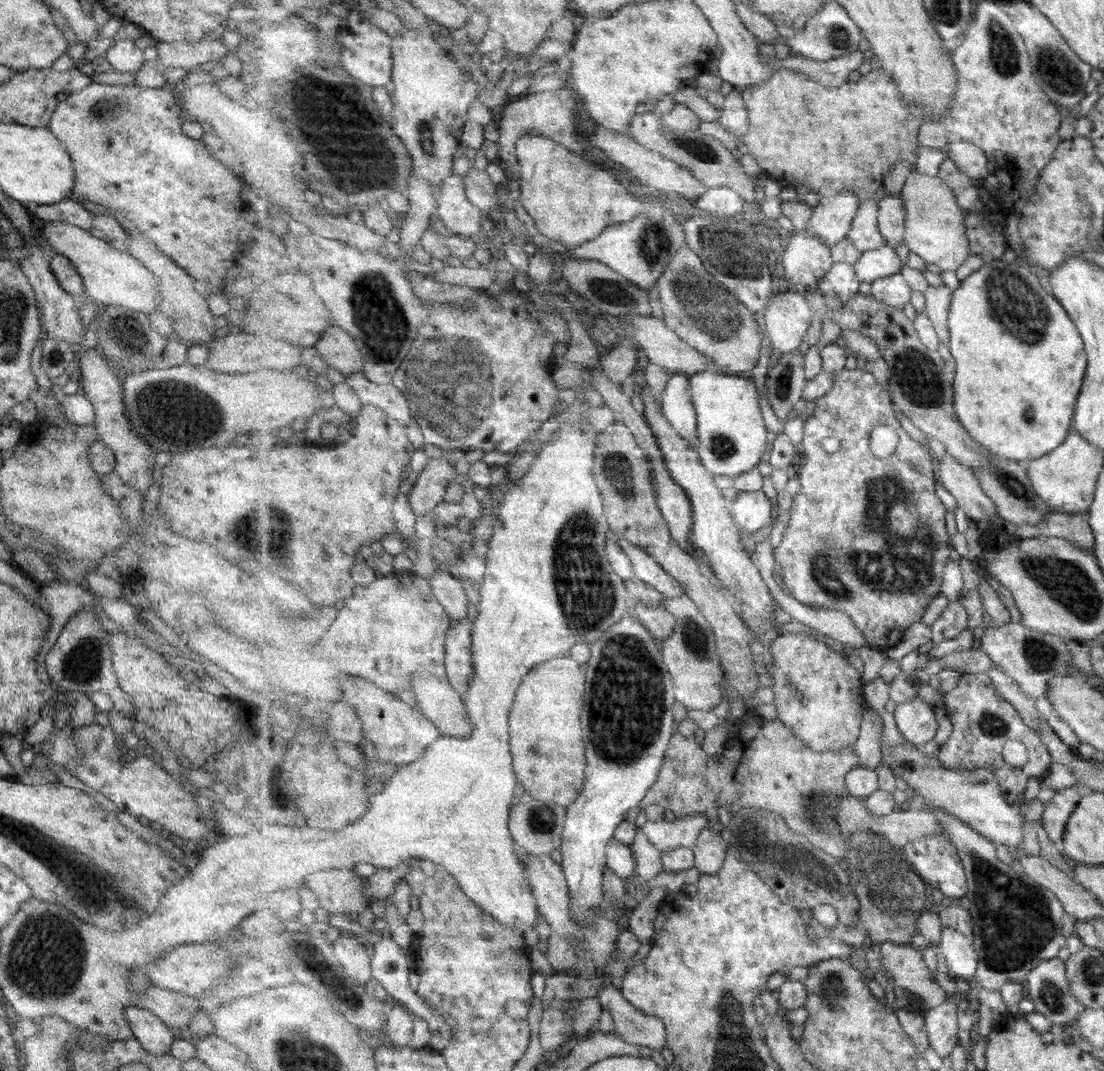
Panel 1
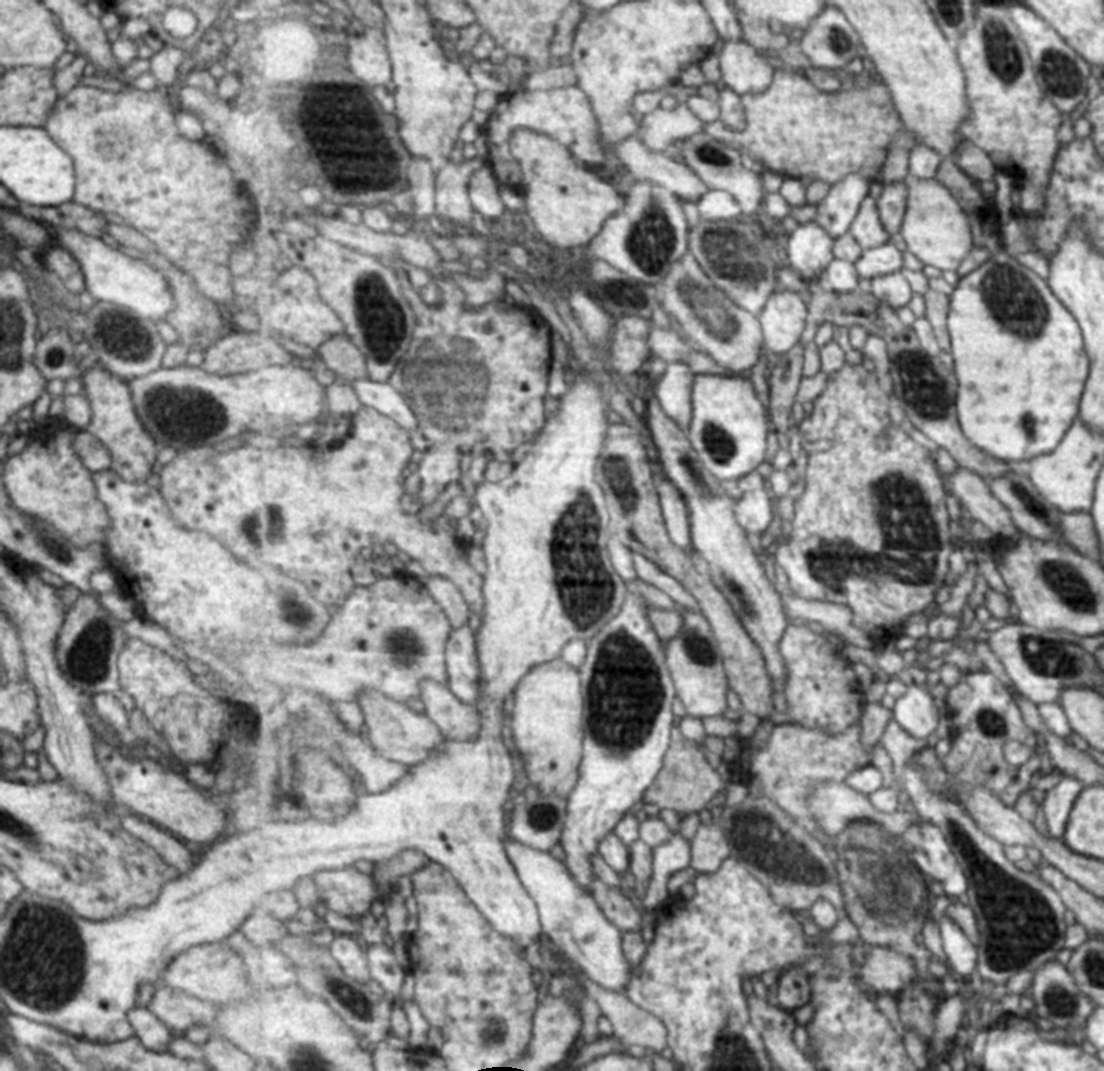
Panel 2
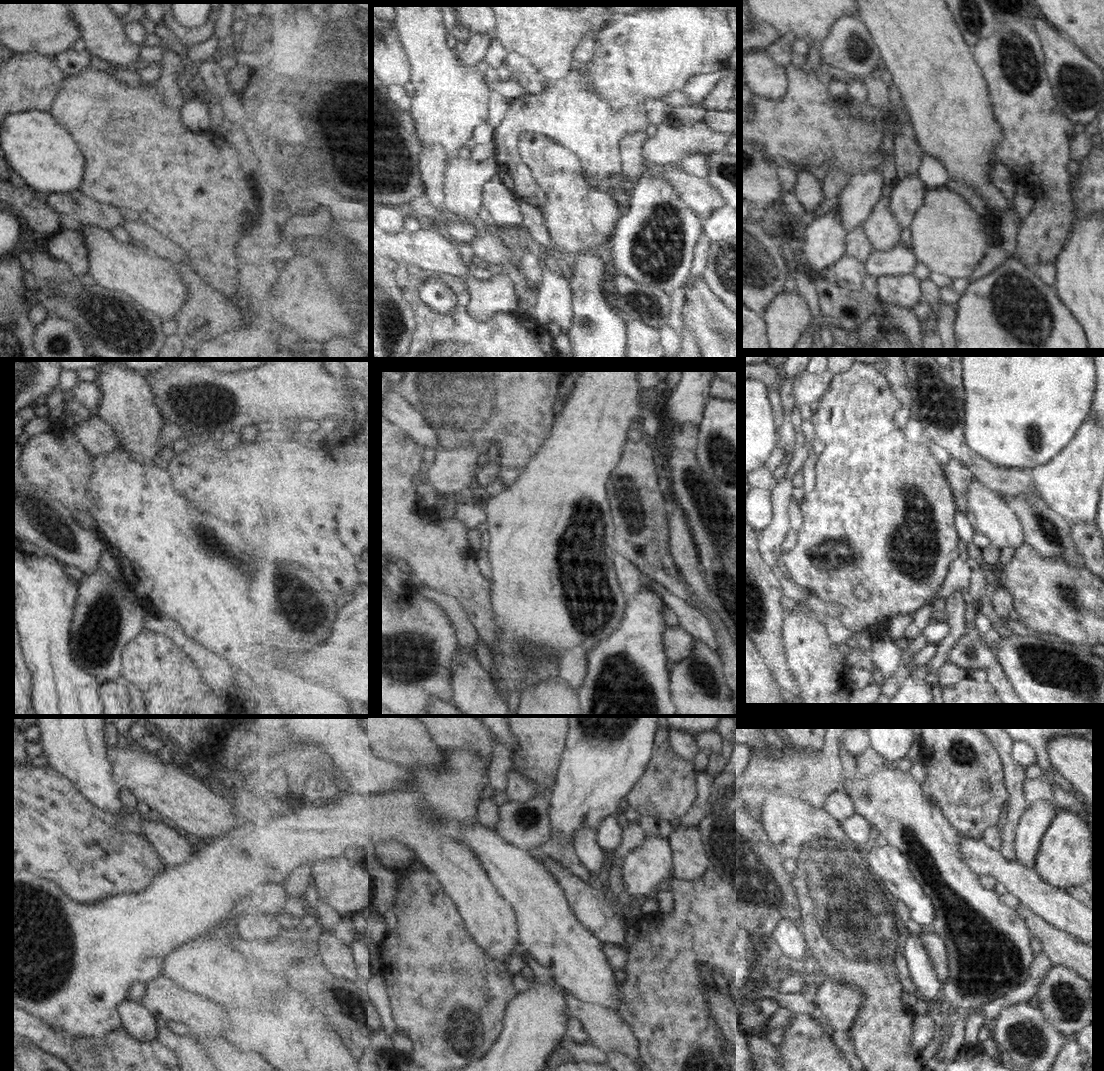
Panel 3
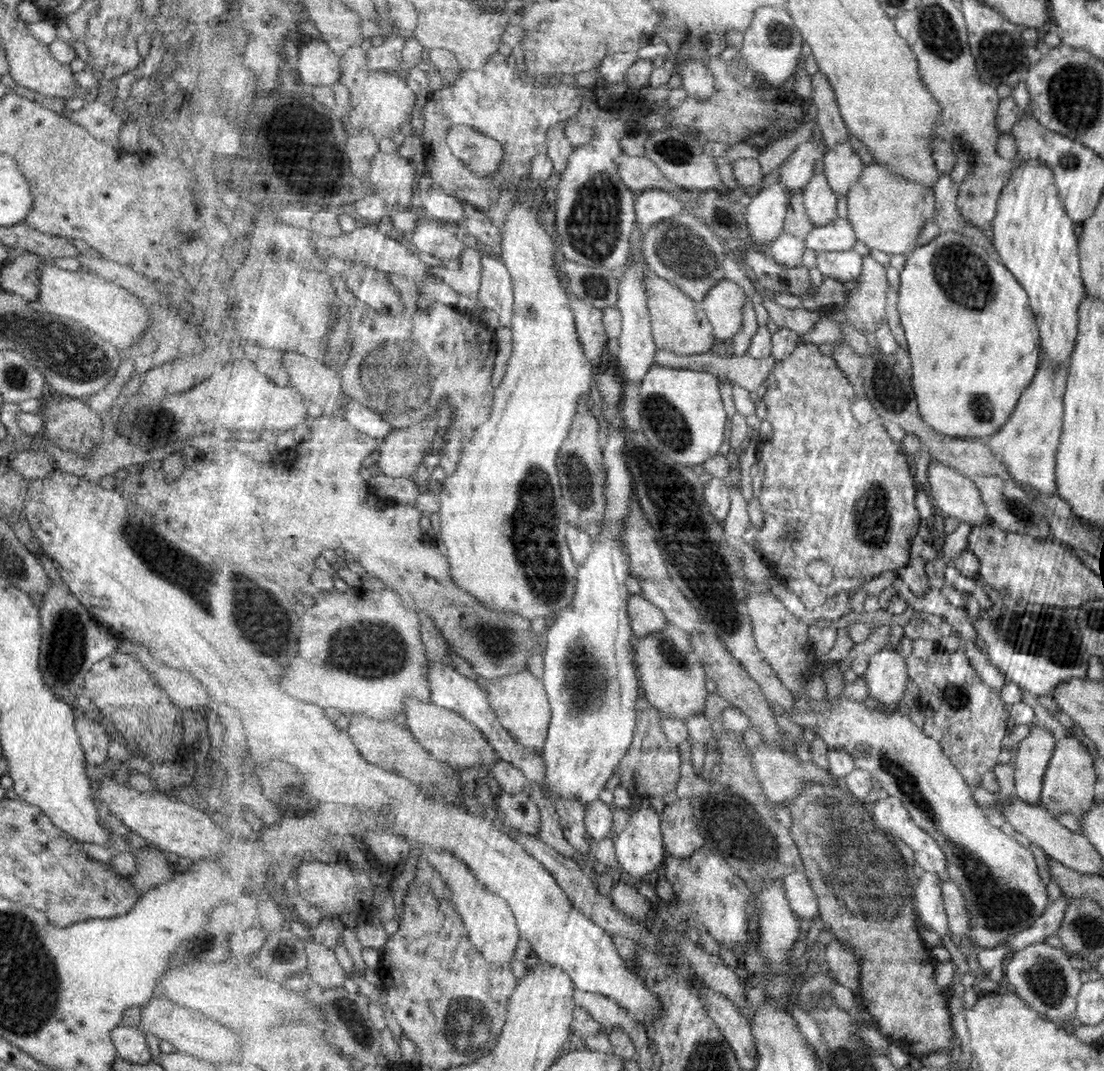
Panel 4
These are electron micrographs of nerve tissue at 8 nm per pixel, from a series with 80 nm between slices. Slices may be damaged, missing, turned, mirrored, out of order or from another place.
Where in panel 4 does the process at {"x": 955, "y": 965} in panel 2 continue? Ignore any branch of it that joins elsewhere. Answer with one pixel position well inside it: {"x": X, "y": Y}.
{"x": 931, "y": 906}

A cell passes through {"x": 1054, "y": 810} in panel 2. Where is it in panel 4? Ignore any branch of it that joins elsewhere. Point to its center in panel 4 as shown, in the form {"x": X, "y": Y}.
{"x": 1034, "y": 753}

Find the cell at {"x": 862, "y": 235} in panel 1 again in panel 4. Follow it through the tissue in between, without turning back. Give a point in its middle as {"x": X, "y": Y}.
{"x": 822, "y": 202}

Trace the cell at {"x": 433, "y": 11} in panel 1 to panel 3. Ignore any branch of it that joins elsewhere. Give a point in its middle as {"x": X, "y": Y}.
{"x": 479, "y": 18}

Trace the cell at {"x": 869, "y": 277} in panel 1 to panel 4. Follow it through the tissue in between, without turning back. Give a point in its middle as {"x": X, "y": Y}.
{"x": 840, "y": 236}

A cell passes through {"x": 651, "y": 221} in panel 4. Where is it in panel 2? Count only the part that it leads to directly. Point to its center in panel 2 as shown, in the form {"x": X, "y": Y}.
{"x": 717, "y": 205}

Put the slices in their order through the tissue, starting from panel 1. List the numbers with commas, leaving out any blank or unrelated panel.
1, 2, 3, 4

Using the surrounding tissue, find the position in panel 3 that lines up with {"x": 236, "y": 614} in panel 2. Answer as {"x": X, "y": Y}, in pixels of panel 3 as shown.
{"x": 240, "y": 607}

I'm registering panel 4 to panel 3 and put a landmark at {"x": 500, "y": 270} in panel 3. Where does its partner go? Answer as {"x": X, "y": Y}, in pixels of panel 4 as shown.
{"x": 440, "y": 264}

